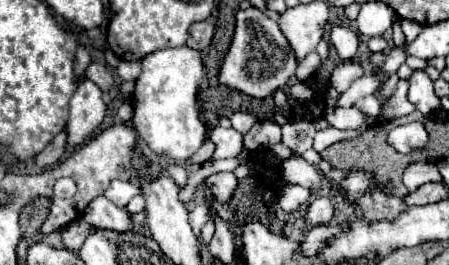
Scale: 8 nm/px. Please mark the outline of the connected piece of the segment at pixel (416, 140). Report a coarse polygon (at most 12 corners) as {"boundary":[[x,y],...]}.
{"boundary":[[420,122],[398,126],[388,142],[402,154],[424,148],[428,134]]}

